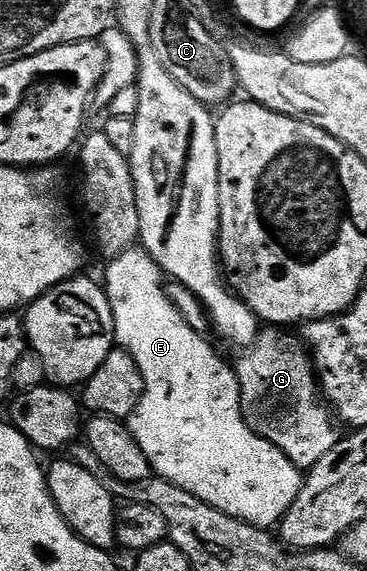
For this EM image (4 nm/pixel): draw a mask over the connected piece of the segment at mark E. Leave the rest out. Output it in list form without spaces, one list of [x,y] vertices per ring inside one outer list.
[[[131,249],[109,260],[104,290],[112,305],[114,337],[121,350],[132,353],[144,377],[140,405],[130,414],[132,437],[144,449],[151,472],[208,505],[254,527],[273,528],[282,522],[302,488],[303,472],[276,445],[261,439],[244,421],[240,405],[238,372],[214,352],[201,331],[192,329],[166,295],[164,272],[145,249]]]

